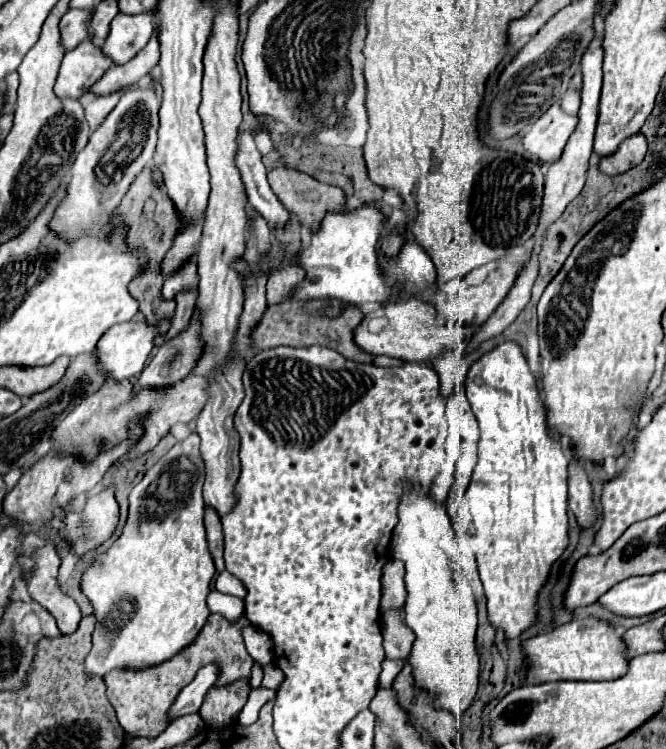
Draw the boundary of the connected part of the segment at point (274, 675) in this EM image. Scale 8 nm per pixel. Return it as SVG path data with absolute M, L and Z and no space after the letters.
M275 664L265 666L263 672L265 672L265 678L263 678L263 686L265 686L265 688L269 688L269 690L277 690L277 688L283 684L283 678L285 678L285 676L283 676L281 668L277 668Z

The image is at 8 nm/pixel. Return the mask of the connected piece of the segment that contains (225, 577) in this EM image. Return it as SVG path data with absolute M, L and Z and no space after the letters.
M227 570L217 576L215 588L217 588L219 592L223 592L223 594L231 594L231 596L237 596L237 598L245 598L245 594L247 594L243 582L241 582L239 578L231 576L231 572L227 572Z

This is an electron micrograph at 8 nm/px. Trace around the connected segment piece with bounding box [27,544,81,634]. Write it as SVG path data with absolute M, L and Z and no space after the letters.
M51 544L37 550L35 554L35 570L27 576L29 594L35 602L47 608L55 620L61 634L69 634L77 628L81 620L81 610L73 598L61 592L57 576L59 576L59 556Z

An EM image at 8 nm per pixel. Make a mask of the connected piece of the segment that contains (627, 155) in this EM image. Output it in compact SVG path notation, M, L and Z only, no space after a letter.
M639 134L631 136L629 140L625 140L621 144L621 148L613 156L605 156L605 160L601 160L599 168L607 176L623 174L623 172L635 168L637 164L641 164L645 152L647 152L647 140Z

